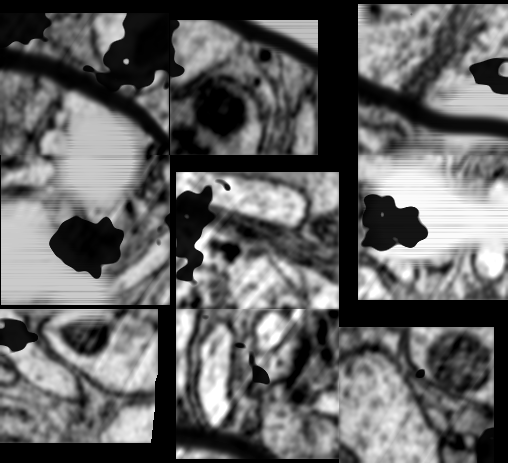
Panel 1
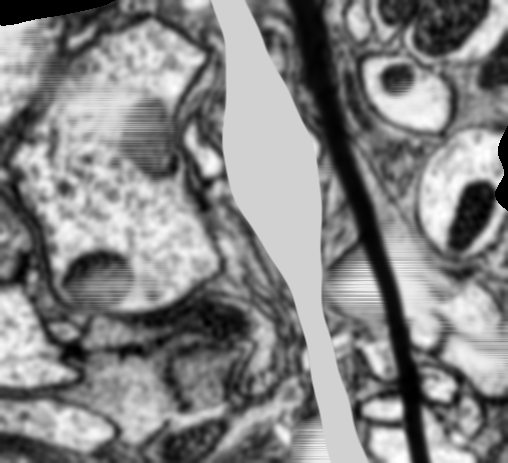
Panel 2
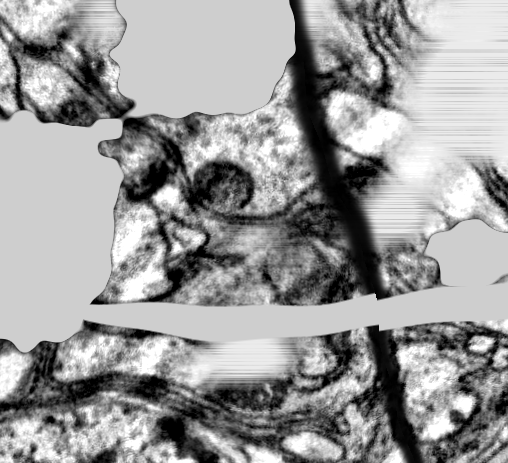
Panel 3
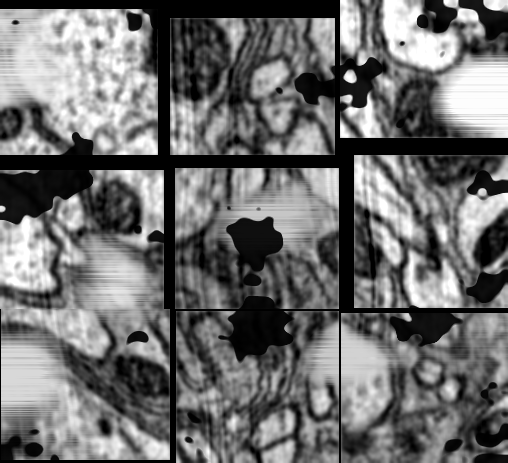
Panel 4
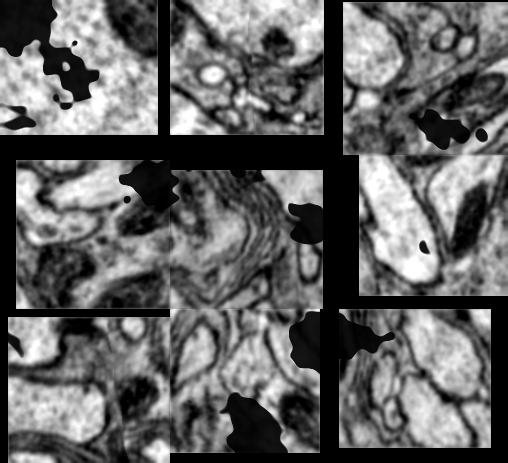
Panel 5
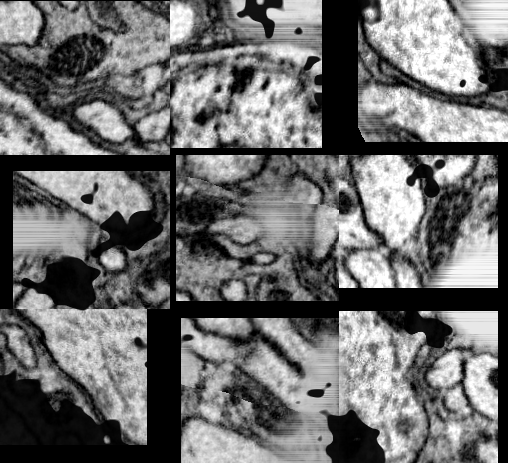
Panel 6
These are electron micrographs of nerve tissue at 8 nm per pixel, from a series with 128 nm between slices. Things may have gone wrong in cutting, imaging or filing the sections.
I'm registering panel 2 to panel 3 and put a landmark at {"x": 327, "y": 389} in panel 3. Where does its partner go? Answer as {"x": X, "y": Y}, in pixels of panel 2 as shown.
{"x": 252, "y": 417}

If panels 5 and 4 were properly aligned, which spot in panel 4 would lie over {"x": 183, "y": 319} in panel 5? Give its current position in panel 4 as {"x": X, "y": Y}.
{"x": 218, "y": 174}

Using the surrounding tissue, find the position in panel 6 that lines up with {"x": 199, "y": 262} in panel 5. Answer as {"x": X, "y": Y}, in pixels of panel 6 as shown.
{"x": 140, "y": 69}

